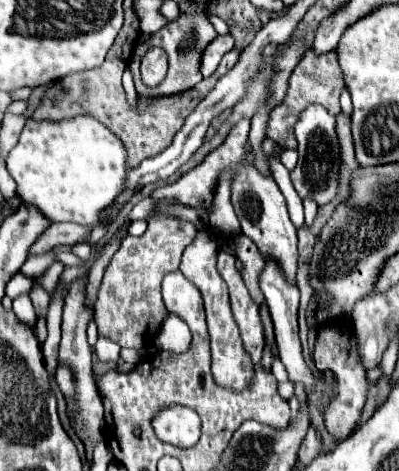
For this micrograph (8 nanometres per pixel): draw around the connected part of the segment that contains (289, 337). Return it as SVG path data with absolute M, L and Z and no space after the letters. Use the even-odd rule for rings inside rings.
M266 261L266 267L264 267L264 271L260 273L260 289L262 289L262 293L264 293L266 305L268 305L270 315L272 315L280 361L284 363L290 381L300 383L306 393L312 393L314 383L316 383L316 377L314 377L312 369L308 367L308 363L306 363L304 357L302 357L302 343L300 343L300 335L298 335L298 301L300 301L298 287L288 285L286 279L284 279L284 275L282 275L282 271L276 267L276 263Z

